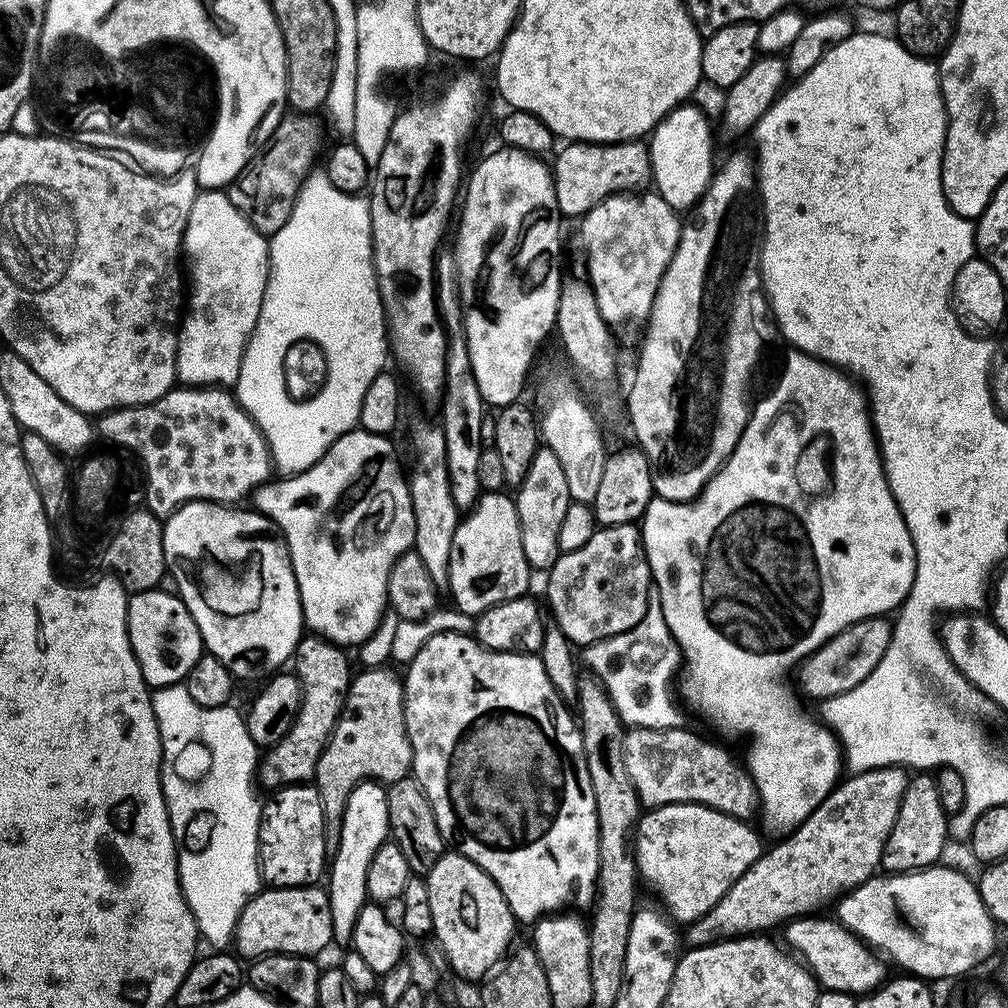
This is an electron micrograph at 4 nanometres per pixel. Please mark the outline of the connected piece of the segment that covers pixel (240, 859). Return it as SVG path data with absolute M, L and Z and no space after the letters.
M183 683L171 684L168 688L158 688L152 692L152 709L158 722L160 731L160 750L162 759L160 762L160 785L164 791L164 801L168 807L168 817L172 833L176 839L176 865L180 871L180 889L184 892L184 901L190 906L190 910L196 916L201 925L209 924L212 928L235 929L240 912L248 904L253 895L252 884L260 884L262 877L258 864L258 841L260 838L260 813L262 811L261 801L256 801L256 788L252 785L252 779L256 776L256 755L258 749L248 733L248 725L245 717L240 716L234 710L235 707L227 708L203 708L190 698L190 694L185 690Z

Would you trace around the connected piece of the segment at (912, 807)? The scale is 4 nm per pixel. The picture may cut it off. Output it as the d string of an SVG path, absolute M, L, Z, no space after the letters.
M913 775L906 786L902 806L898 806L898 818L894 818L894 826L886 838L880 868L888 874L899 874L933 867L944 847L950 844L949 817L942 806L942 798L938 796L935 775Z

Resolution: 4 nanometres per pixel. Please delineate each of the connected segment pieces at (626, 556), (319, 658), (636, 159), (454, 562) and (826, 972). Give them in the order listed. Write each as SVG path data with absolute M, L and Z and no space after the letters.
M635 523L597 527L596 532L578 550L561 552L552 567L547 569L548 604L552 607L551 619L566 634L574 646L596 644L611 636L629 632L642 618L648 609L648 592L652 589L652 571L644 553L642 532Z
M304 634L300 637L294 657L294 675L300 681L300 709L290 730L267 753L268 764L281 785L302 784L315 777L318 758L332 737L354 675L353 669L348 669L348 656L344 652L347 651L341 645L323 636Z
M636 140L609 144L575 141L563 146L552 162L552 169L557 209L565 217L584 215L613 192L631 191L645 185L651 175L647 149Z
M507 491L499 492L484 492L476 504L470 511L461 519L454 530L454 542L450 542L450 566L448 567L448 582L446 585L447 591L452 591L452 600L456 603L456 608L460 612L465 612L469 618L475 618L483 614L486 610L490 610L499 604L507 604L510 600L519 600L525 595L524 591L528 588L528 575L530 569L528 567L528 559L522 550L522 534L520 533L520 523L518 522L518 510L516 509L515 499L511 495L507 496Z
M815 915L802 916L789 920L783 929L788 939L787 947L806 965L809 973L815 977L817 985L829 992L851 992L867 994L878 986L876 980L877 953L869 948L860 937L845 928L839 920L816 920Z

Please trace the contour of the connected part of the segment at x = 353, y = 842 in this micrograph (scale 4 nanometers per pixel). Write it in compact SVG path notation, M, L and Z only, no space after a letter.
M364 780L350 794L342 818L342 838L338 842L338 854L330 857L330 867L326 872L326 891L332 907L332 935L337 941L347 941L355 928L356 916L368 900L366 890L366 870L374 854L389 839L388 807L385 785L375 780Z

